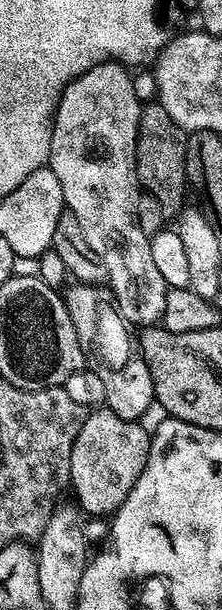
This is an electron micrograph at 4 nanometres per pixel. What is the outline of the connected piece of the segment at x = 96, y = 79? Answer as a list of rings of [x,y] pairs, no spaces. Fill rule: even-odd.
[[[102,62],[91,66],[89,72],[69,83],[59,98],[59,107],[55,109],[49,167],[61,182],[66,209],[77,216],[89,248],[105,264],[106,281],[119,303],[120,312],[136,327],[151,328],[162,319],[169,288],[153,264],[151,239],[138,224],[137,206],[141,187],[135,171],[135,141],[139,135],[141,101],[131,74],[132,71],[121,62]]]

